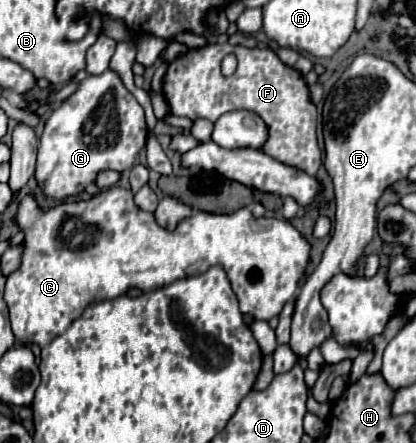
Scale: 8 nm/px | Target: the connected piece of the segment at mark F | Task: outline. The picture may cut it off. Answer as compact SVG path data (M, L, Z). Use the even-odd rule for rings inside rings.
M228 42L188 50L184 56L168 64L168 72L164 76L164 96L176 116L186 116L190 120L208 118L214 122L230 110L256 112L268 128L268 140L264 144L264 152L268 156L306 170L308 174L316 174L320 168L322 158L316 142L318 112L310 100L308 84L298 70L282 64L272 50L250 50ZM230 52L236 54L238 68L232 76L224 76L220 72L220 62Z

